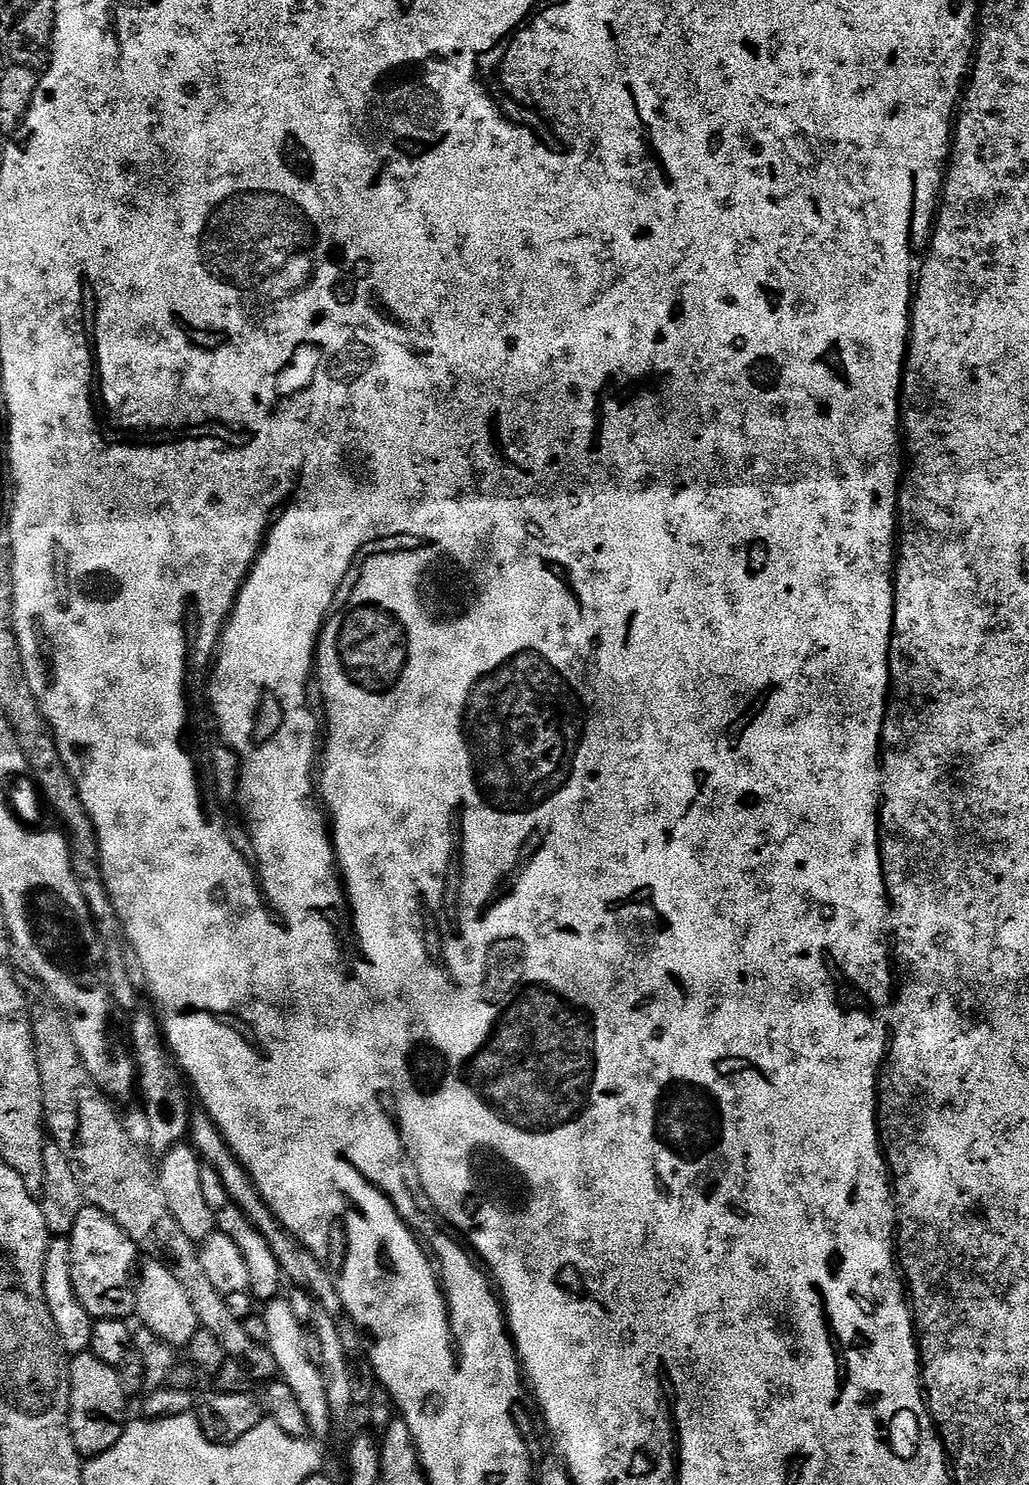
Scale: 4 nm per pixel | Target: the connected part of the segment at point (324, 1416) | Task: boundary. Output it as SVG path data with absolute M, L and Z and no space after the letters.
M273 1298L263 1305L262 1315L266 1322L267 1348L270 1354L274 1354L276 1371L279 1379L294 1390L294 1395L298 1397L298 1403L302 1406L302 1411L306 1413L306 1422L313 1433L324 1436L332 1428L332 1416L334 1410L328 1401L326 1394L326 1384L320 1373L320 1365L310 1362L310 1357L306 1355L303 1345L306 1342L304 1337L306 1325L298 1322L298 1317L294 1315L294 1310L290 1310L290 1302L286 1298Z

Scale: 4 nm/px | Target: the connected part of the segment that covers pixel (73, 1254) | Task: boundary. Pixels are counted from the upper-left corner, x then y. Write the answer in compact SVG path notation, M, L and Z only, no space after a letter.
M85 1206L82 1214L78 1214L78 1222L74 1222L70 1237L70 1271L78 1302L82 1302L82 1306L86 1306L86 1310L96 1320L131 1321L136 1316L136 1289L133 1281L128 1281L128 1275L131 1272L133 1275L138 1264L136 1256L138 1257L138 1249L135 1242L102 1210Z

